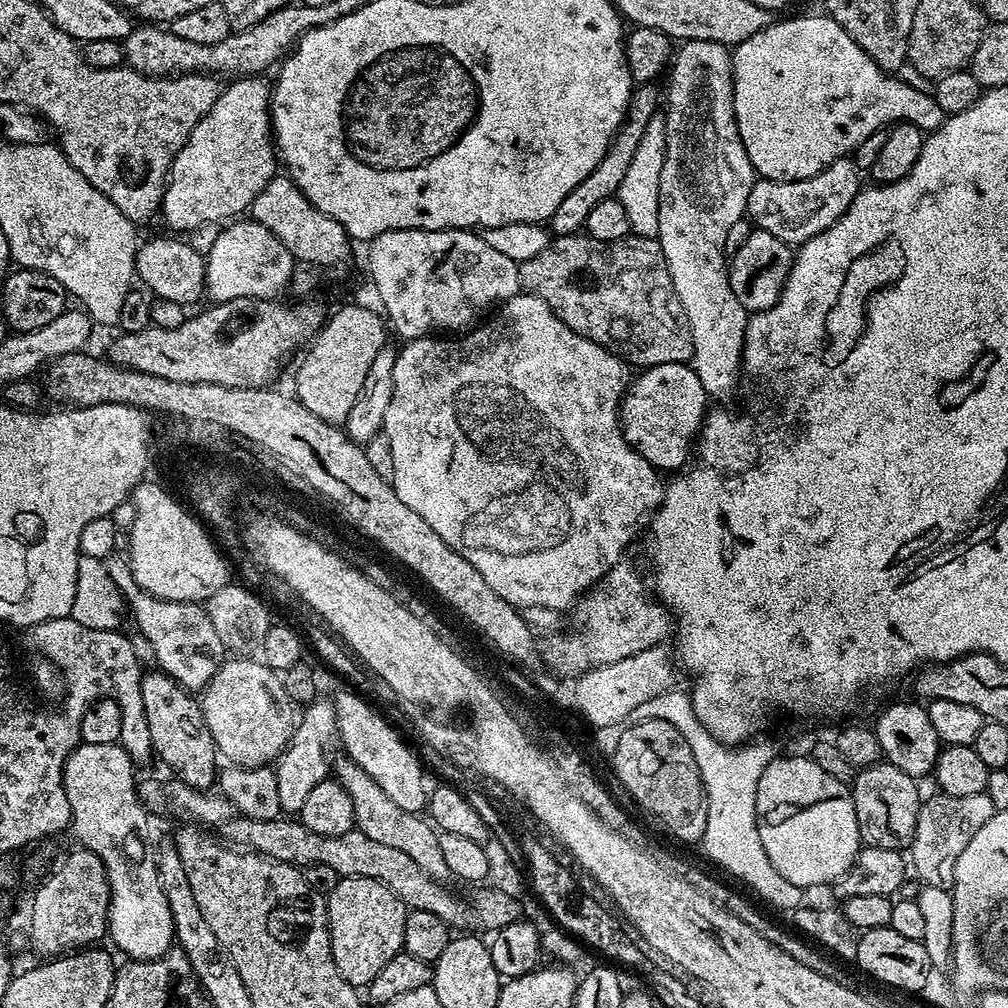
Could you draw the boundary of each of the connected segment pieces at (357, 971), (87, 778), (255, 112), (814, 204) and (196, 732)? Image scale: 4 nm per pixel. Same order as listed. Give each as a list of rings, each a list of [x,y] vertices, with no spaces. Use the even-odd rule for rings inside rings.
[[[341,876],[334,890],[327,893],[326,903],[334,966],[352,988],[367,989],[382,966],[403,949],[409,909],[385,884],[361,876]]]
[[[117,742],[115,744],[107,744],[106,746],[94,746],[93,744],[80,743],[71,754],[68,755],[68,761],[64,763],[64,789],[66,790],[66,802],[70,802],[70,814],[72,815],[70,821],[70,832],[76,835],[76,844],[81,848],[90,850],[94,854],[100,856],[100,861],[104,867],[104,873],[108,879],[108,927],[106,929],[107,939],[112,939],[116,943],[116,948],[120,952],[125,952],[125,957],[133,960],[153,960],[162,954],[166,954],[169,948],[174,944],[174,922],[170,914],[170,906],[166,902],[166,894],[162,890],[162,886],[156,880],[156,860],[143,860],[142,857],[136,856],[131,860],[130,857],[124,853],[124,848],[140,848],[144,844],[144,839],[148,836],[147,820],[150,819],[150,813],[144,802],[140,799],[138,788],[138,775],[132,769],[132,760],[128,757],[128,752],[123,748],[123,743]]]
[[[263,75],[242,76],[231,81],[232,84],[223,89],[218,98],[218,102],[214,102],[214,106],[210,106],[210,110],[200,119],[198,126],[194,126],[194,130],[190,130],[190,138],[186,138],[186,142],[182,146],[182,150],[178,150],[178,154],[174,158],[172,168],[168,172],[168,183],[164,186],[164,200],[160,204],[160,212],[164,220],[173,228],[171,231],[176,234],[188,234],[192,229],[197,228],[199,224],[207,224],[209,222],[228,222],[233,218],[239,217],[241,214],[247,213],[251,209],[254,198],[258,198],[258,194],[262,194],[262,186],[266,186],[266,182],[270,182],[272,177],[278,172],[278,153],[274,147],[274,137],[272,134],[272,113],[270,105],[272,102],[272,89],[269,81],[264,81]]]
[[[845,158],[835,160],[818,174],[801,180],[766,180],[757,179],[756,185],[750,190],[748,199],[747,219],[751,220],[756,228],[766,230],[766,234],[774,234],[774,238],[782,238],[790,246],[805,244],[810,238],[822,234],[830,226],[834,226],[848,212],[848,207],[854,202],[862,187],[861,169],[857,168],[855,159]]]
[[[145,671],[140,677],[142,707],[146,709],[146,723],[150,725],[147,743],[152,743],[153,750],[175,779],[191,788],[211,789],[218,780],[218,753],[204,721],[201,701],[164,671],[153,671]]]

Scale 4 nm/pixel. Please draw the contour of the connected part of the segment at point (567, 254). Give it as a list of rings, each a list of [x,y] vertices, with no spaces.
[[[587,234],[555,237],[541,254],[519,263],[520,287],[527,295],[542,298],[558,319],[566,322],[574,334],[590,338],[623,356],[633,365],[653,368],[659,364],[686,364],[691,361],[694,342],[690,322],[680,310],[680,303],[668,273],[660,241],[650,236],[629,234],[621,240],[602,242]]]

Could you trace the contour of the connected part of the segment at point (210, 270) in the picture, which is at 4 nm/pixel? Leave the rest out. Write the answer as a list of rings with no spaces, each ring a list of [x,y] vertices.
[[[236,218],[221,227],[218,238],[214,238],[214,246],[206,253],[204,278],[207,291],[212,291],[211,299],[216,302],[243,296],[251,300],[275,300],[280,291],[289,287],[293,267],[292,251],[273,232],[257,220]]]

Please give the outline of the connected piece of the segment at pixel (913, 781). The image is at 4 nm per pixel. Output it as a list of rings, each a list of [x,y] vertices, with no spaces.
[[[887,762],[857,771],[856,780],[850,787],[854,814],[858,814],[860,838],[867,847],[895,852],[911,849],[914,826],[918,826],[918,810],[922,803],[920,788],[916,784],[919,784],[917,777]]]

